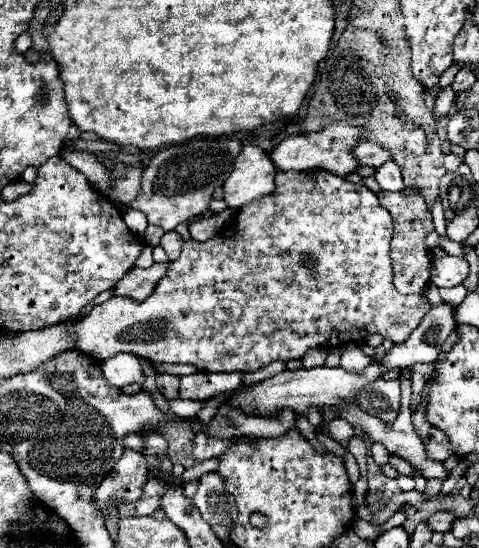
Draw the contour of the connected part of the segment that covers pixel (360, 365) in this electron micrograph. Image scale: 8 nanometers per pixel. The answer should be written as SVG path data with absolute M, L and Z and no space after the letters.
M346 344L340 360L340 368L352 374L362 374L372 364L372 358L368 358L356 344Z

